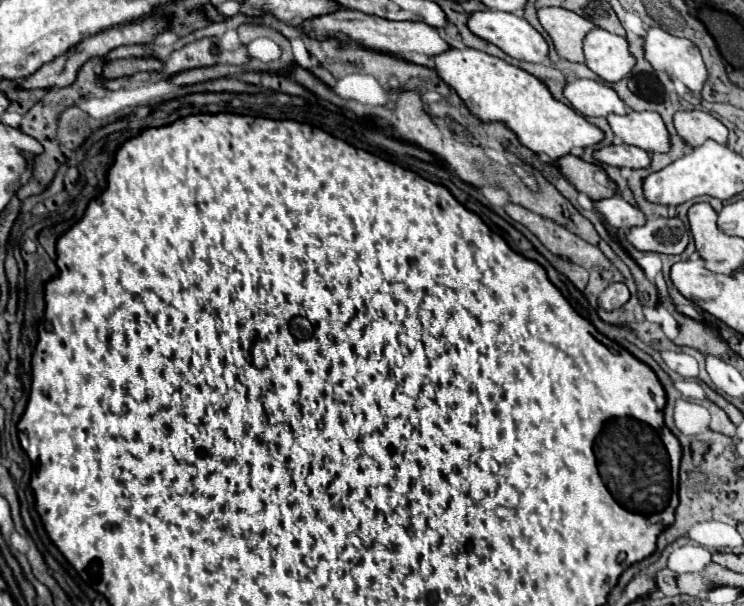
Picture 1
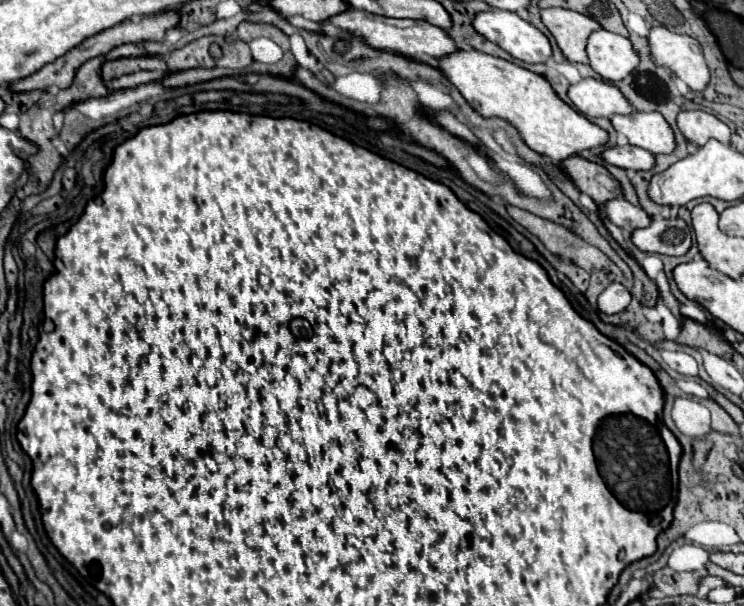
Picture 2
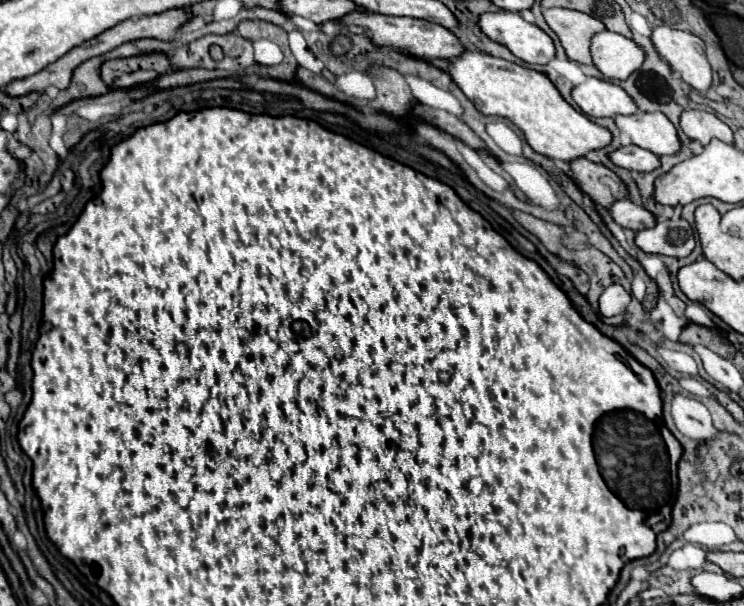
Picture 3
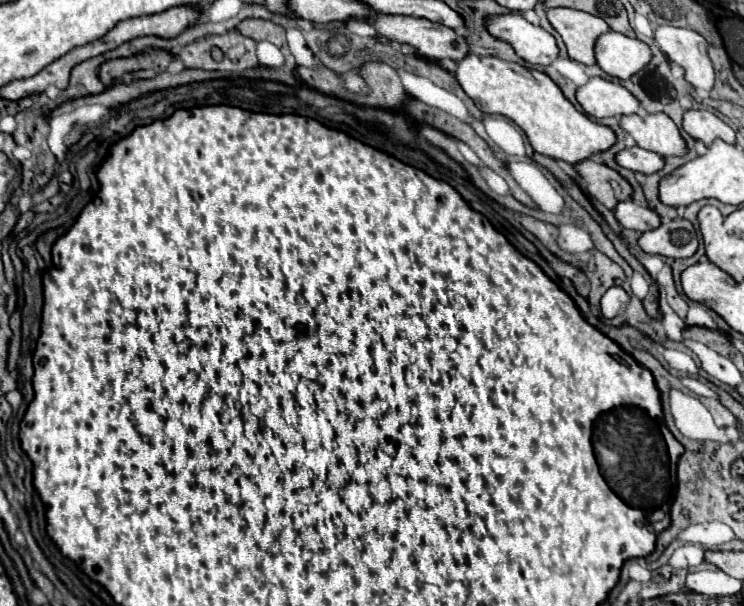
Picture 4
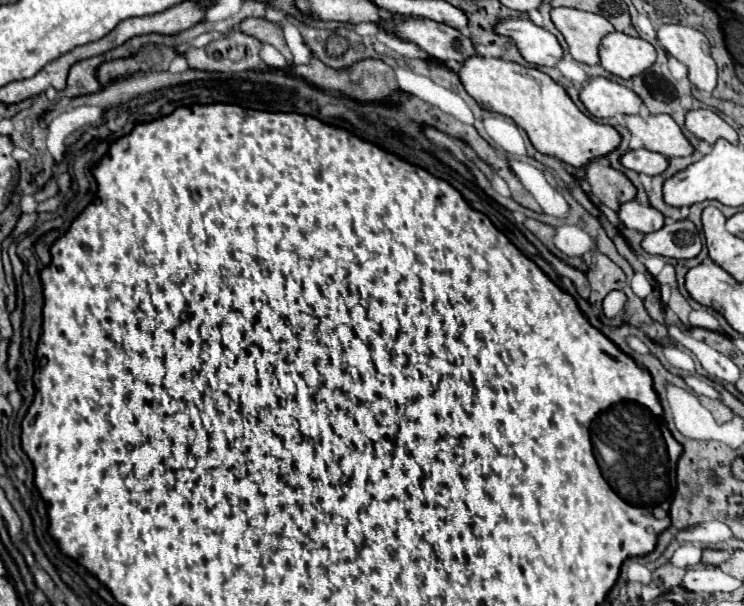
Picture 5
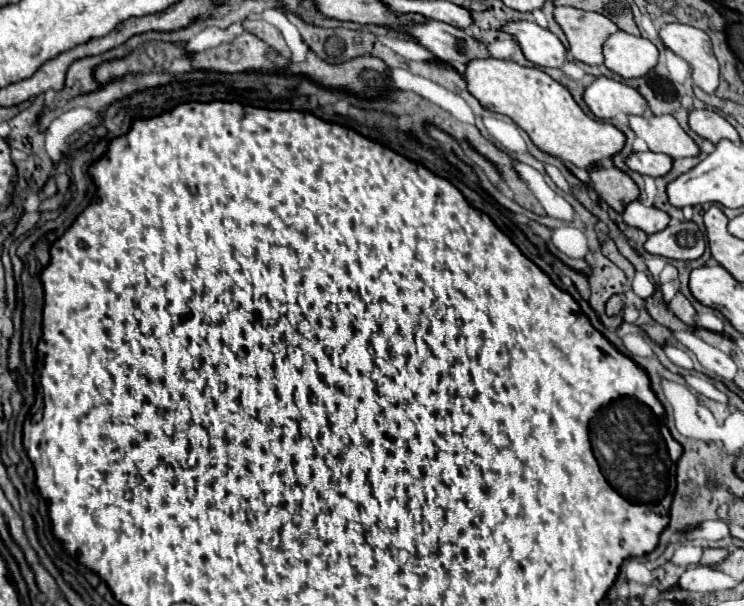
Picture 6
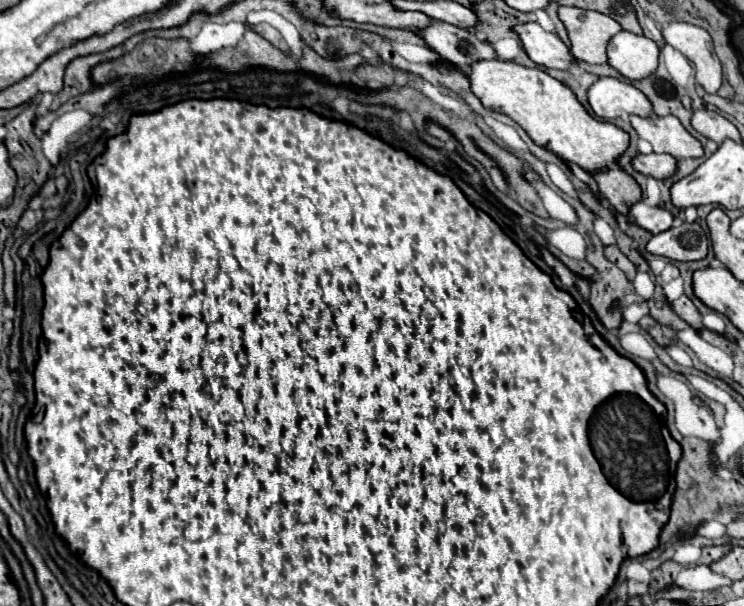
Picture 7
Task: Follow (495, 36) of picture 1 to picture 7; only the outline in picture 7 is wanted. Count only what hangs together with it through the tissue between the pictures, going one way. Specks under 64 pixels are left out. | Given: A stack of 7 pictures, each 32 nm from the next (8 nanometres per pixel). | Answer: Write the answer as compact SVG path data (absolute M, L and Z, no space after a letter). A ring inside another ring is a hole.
M524 22L516 24L512 30L518 34L528 58L538 66L564 70L576 62L568 52L568 46L556 34L546 32L540 24Z

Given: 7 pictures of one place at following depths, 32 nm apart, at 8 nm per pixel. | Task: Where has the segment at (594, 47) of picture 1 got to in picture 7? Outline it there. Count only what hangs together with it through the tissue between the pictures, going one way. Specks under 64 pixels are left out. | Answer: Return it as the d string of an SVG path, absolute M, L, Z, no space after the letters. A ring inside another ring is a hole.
M618 32L606 46L608 64L628 80L642 80L656 70L658 46L646 36Z

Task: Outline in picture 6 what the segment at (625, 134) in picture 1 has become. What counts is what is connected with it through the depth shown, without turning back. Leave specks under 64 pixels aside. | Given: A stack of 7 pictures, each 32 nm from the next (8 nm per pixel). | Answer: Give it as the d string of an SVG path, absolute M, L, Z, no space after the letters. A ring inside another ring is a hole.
M628 116L628 126L648 144L652 152L662 152L672 158L698 154L698 146L682 130L674 116Z

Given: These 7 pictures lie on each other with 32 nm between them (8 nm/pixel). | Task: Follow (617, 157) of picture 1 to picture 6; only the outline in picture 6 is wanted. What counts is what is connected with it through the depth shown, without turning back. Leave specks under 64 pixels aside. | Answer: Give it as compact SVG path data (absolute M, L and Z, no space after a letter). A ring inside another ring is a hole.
M632 152L626 158L626 166L640 174L648 176L664 176L672 168L672 158L656 152Z

